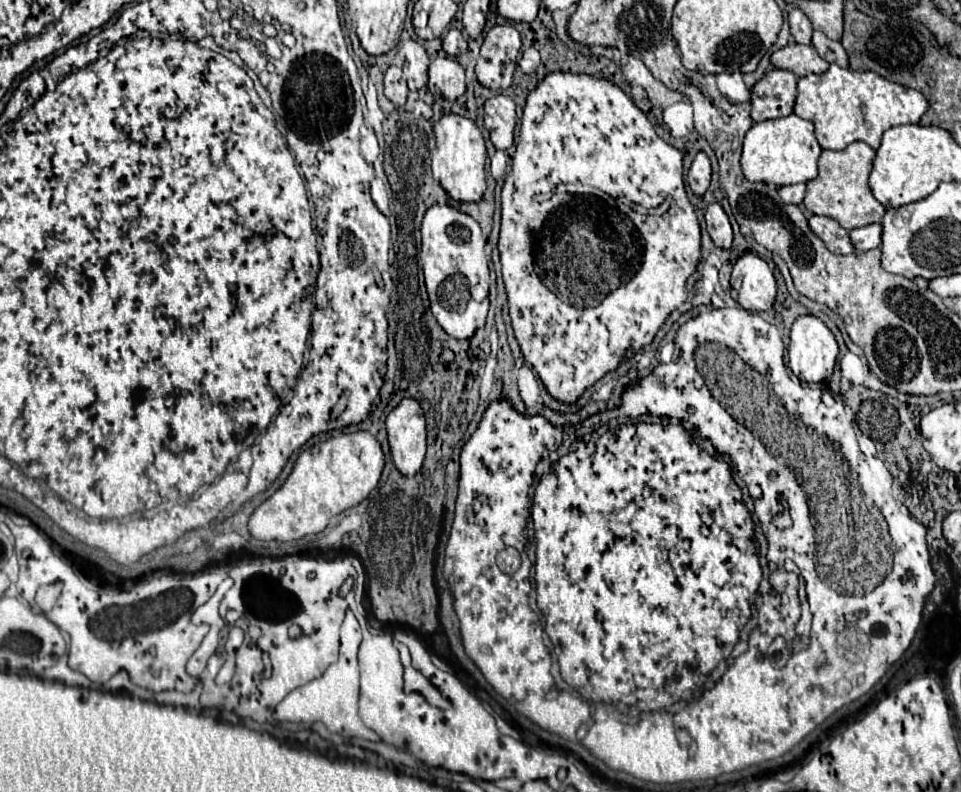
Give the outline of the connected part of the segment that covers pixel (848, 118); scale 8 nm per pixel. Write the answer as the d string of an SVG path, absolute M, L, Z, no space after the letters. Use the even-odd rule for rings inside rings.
M831 65L825 73L809 73L797 81L797 99L793 113L815 125L817 141L823 149L845 149L849 143L863 141L877 149L881 135L895 125L919 123L929 103L923 93L887 81L873 71L853 71Z

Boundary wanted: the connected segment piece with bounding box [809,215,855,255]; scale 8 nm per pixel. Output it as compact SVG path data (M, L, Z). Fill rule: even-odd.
M811 215L809 217L809 229L827 245L831 253L853 253L853 245L849 241L849 233L831 217L823 215Z

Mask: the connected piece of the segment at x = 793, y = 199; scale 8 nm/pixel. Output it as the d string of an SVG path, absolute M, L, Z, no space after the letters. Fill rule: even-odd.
M797 183L797 185L779 187L779 195L781 195L783 203L801 205L801 203L803 203L803 197L805 197L805 183Z

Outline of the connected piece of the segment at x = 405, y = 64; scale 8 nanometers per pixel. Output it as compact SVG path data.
M403 41L399 45L399 51L393 61L397 67L403 69L403 75L407 79L407 85L411 91L419 91L427 85L427 67L429 67L429 55L417 41Z

